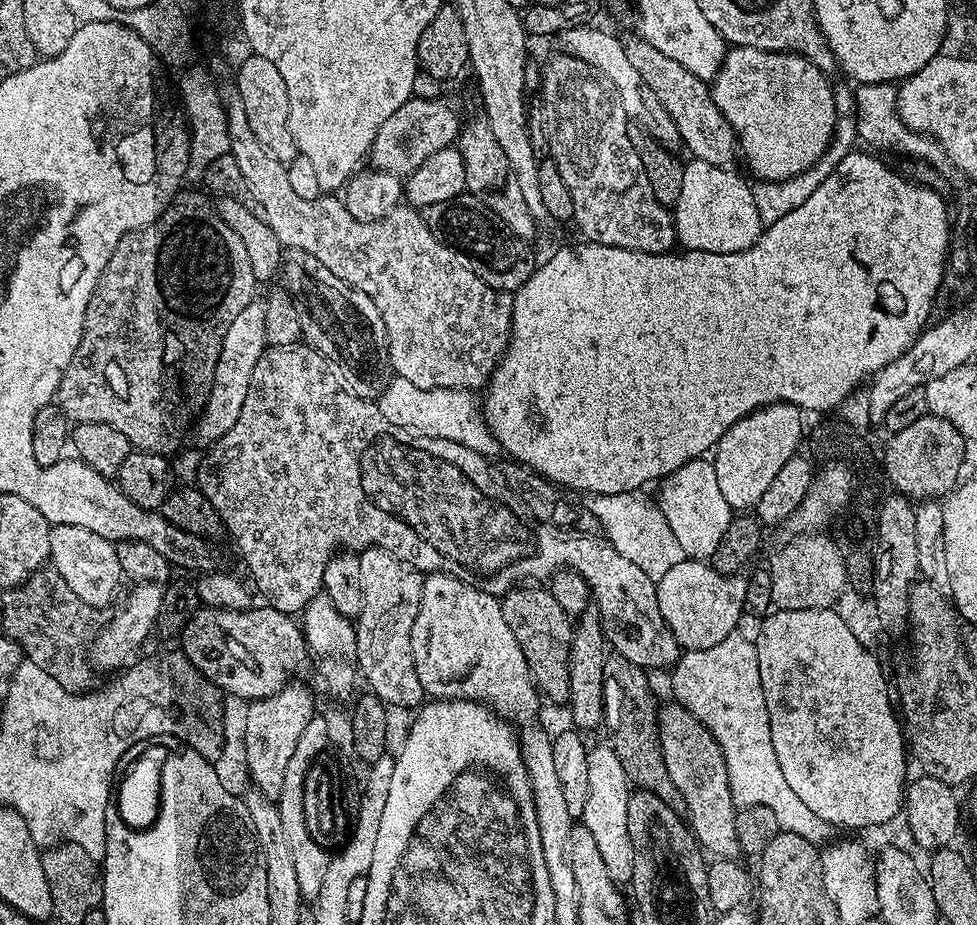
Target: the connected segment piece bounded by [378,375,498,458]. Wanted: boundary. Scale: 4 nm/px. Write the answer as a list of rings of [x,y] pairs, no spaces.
[[[393,375],[384,391],[378,397],[382,414],[386,414],[394,426],[409,428],[419,432],[421,436],[430,438],[446,438],[474,450],[478,454],[492,458],[498,452],[494,434],[488,429],[484,420],[481,405],[471,391],[462,388],[435,388],[427,392],[422,386],[414,386],[414,382],[406,382],[406,378]]]

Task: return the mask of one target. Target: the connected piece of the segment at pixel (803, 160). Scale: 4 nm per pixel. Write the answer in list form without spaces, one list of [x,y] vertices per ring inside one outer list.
[[[729,47],[724,54],[724,61],[720,67],[720,72],[711,81],[712,97],[718,106],[718,110],[722,110],[722,114],[728,120],[735,139],[738,141],[738,152],[744,155],[744,160],[748,163],[748,168],[757,177],[760,182],[779,182],[799,175],[808,168],[814,166],[816,162],[823,156],[828,144],[832,140],[835,133],[836,110],[833,87],[828,86],[828,80],[825,73],[818,66],[814,66],[814,62],[810,62],[805,56],[799,56],[796,52],[767,52],[766,50],[758,50],[757,48],[738,48]]]

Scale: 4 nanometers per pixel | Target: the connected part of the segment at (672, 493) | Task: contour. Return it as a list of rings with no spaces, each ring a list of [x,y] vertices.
[[[701,458],[686,462],[678,470],[663,477],[659,481],[659,506],[666,516],[674,535],[682,546],[685,557],[707,561],[715,553],[722,542],[734,517],[734,509],[722,498],[722,490],[718,486],[718,474],[714,470],[712,460]]]

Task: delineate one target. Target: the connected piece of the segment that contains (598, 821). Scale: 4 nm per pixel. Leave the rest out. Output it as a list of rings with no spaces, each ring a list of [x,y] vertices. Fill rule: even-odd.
[[[610,746],[593,747],[589,751],[586,766],[590,790],[586,794],[582,826],[590,830],[591,836],[594,837],[598,854],[602,854],[602,862],[606,862],[610,878],[624,886],[631,881],[634,870],[634,846],[630,842],[630,830],[626,826],[626,806],[630,795],[626,770],[622,770],[622,762],[618,762],[618,754]]]

